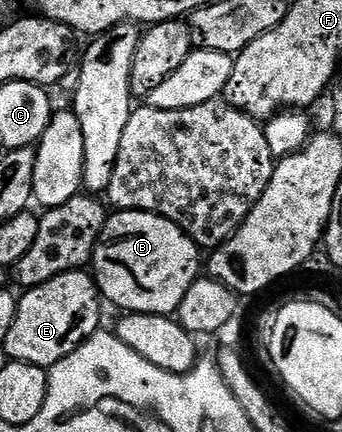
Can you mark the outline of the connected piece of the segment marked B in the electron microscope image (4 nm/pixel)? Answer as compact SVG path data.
M116 211L109 214L104 221L104 231L96 243L96 251L90 260L91 270L94 272L96 286L105 300L108 299L124 313L138 315L166 315L171 316L179 312L182 297L186 297L186 289L194 285L194 281L201 274L201 248L178 225L160 215L145 211Z

